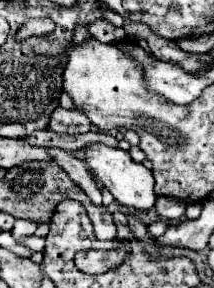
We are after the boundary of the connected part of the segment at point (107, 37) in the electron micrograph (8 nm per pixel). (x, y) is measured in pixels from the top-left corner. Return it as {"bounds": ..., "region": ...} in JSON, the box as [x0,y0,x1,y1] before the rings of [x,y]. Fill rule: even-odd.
{"bounds":[89,21,125,43],"region":[[[95,21],[93,25],[89,25],[89,33],[101,43],[121,43],[125,39],[125,31],[117,29],[109,21]]]}

